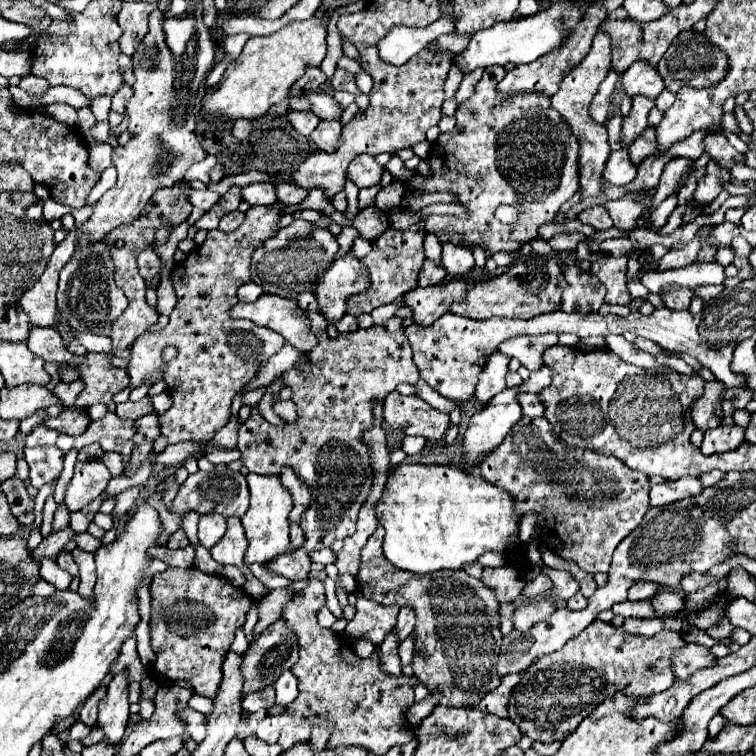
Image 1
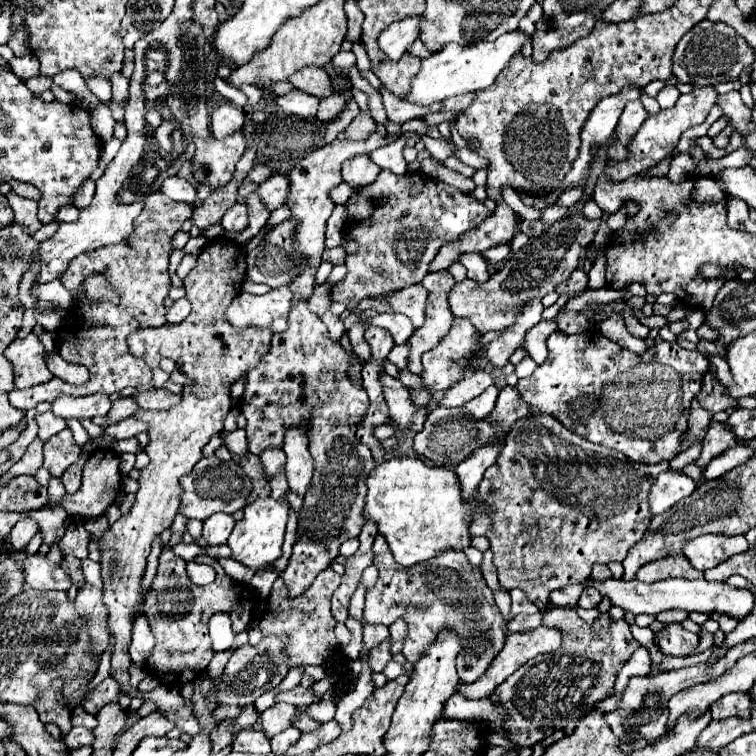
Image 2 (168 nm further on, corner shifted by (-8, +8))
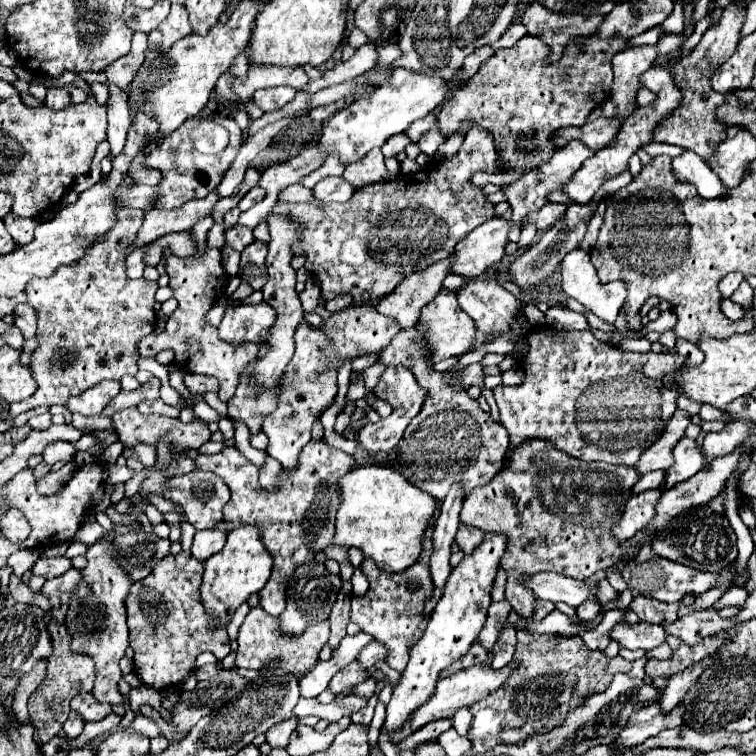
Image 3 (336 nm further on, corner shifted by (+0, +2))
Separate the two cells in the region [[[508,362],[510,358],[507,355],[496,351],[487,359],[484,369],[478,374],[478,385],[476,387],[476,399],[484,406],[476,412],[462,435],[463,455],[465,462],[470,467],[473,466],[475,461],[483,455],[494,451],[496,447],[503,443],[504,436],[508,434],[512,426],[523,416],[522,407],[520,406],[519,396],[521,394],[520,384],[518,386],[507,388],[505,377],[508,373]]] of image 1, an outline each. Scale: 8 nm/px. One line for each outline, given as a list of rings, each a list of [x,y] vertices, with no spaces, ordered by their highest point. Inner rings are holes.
[[[500,351],[488,357],[484,369],[478,374],[478,385],[475,391],[475,397],[481,405],[486,406],[495,395],[499,395],[507,388],[505,377],[509,371],[508,362],[510,358]]]
[[[520,384],[504,389],[470,419],[462,435],[463,455],[470,467],[483,453],[492,452],[503,443],[504,436],[523,416],[520,391]]]

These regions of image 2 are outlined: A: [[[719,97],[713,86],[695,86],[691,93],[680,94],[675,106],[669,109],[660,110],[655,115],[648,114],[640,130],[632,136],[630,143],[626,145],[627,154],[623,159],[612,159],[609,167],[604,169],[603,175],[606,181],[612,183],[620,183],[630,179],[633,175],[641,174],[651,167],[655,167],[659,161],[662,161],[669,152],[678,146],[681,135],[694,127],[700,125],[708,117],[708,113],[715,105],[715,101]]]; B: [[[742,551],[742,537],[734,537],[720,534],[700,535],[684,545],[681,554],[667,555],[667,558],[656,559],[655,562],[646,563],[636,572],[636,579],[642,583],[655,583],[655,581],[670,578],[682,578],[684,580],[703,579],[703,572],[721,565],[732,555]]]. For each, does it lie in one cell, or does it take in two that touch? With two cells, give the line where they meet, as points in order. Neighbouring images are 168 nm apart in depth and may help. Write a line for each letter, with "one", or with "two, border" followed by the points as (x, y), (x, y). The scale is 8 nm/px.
A: one
B: two, border (682, 552), (691, 563), (702, 572)

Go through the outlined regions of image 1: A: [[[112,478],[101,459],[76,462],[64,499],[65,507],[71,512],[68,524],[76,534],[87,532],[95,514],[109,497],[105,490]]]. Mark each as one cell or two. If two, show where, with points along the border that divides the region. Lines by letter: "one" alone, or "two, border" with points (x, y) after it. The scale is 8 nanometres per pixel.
A: two, border (104, 489), (82, 508), (71, 512)

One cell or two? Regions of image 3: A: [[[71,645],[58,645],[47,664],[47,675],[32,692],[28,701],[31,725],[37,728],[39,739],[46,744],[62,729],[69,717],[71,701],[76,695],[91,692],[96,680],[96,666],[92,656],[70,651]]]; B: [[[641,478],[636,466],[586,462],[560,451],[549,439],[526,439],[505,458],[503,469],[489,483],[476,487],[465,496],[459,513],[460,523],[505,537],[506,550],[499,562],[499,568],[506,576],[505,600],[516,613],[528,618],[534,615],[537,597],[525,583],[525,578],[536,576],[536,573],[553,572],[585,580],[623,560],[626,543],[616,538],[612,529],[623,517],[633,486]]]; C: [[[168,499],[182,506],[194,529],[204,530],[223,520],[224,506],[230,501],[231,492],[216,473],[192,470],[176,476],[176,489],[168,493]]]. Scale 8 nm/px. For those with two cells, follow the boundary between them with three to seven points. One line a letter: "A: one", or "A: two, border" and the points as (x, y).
A: one
B: one
C: one

